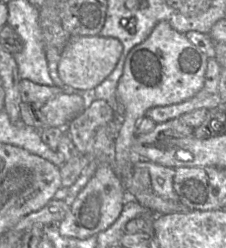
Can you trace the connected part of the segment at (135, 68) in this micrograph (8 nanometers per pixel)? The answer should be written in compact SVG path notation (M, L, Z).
M160 21L149 37L134 46L124 62L123 73L120 77L116 97L122 108L122 127L115 143L114 170L121 178L126 195L138 201L142 206L152 210L157 215L174 212L189 212L192 209L179 199L172 201L163 199L150 189L138 189L133 183L132 145L137 136L136 125L153 107L168 106L181 103L196 95L204 85L208 63L207 55L190 42L185 34L173 29L167 21Z

